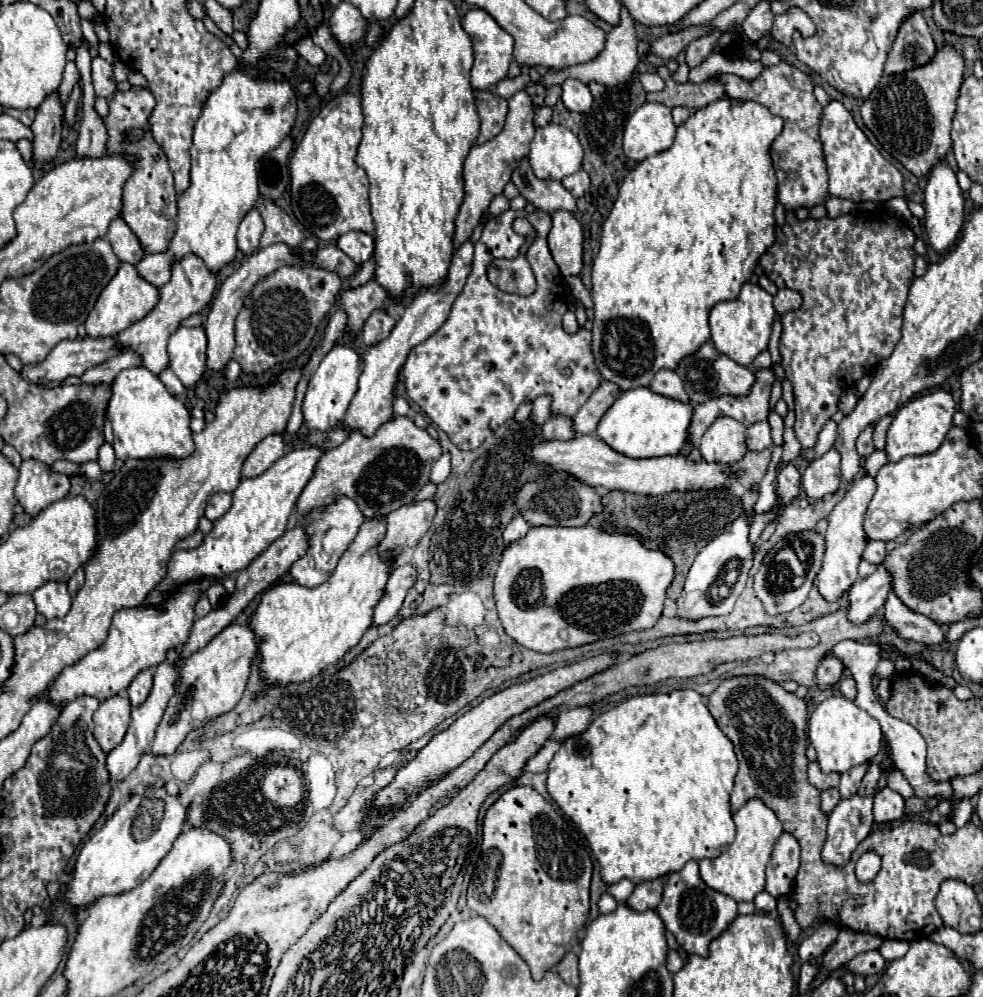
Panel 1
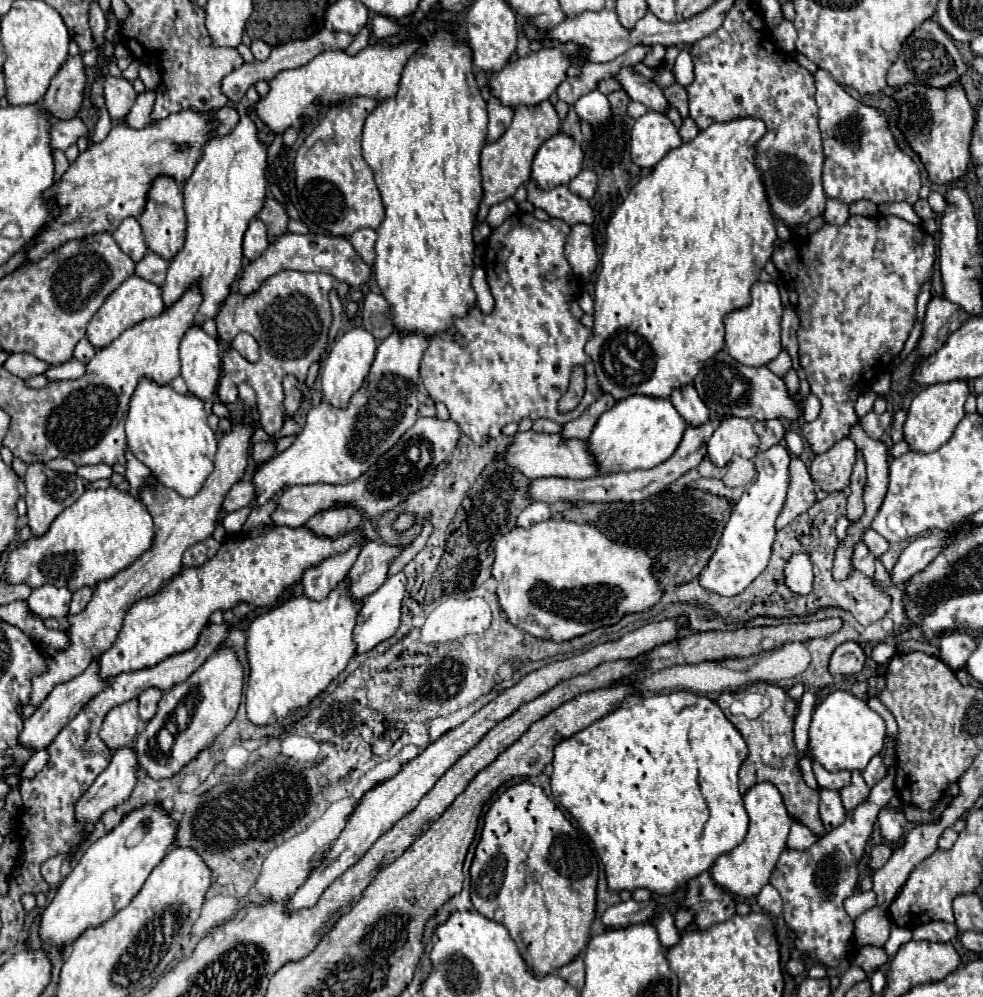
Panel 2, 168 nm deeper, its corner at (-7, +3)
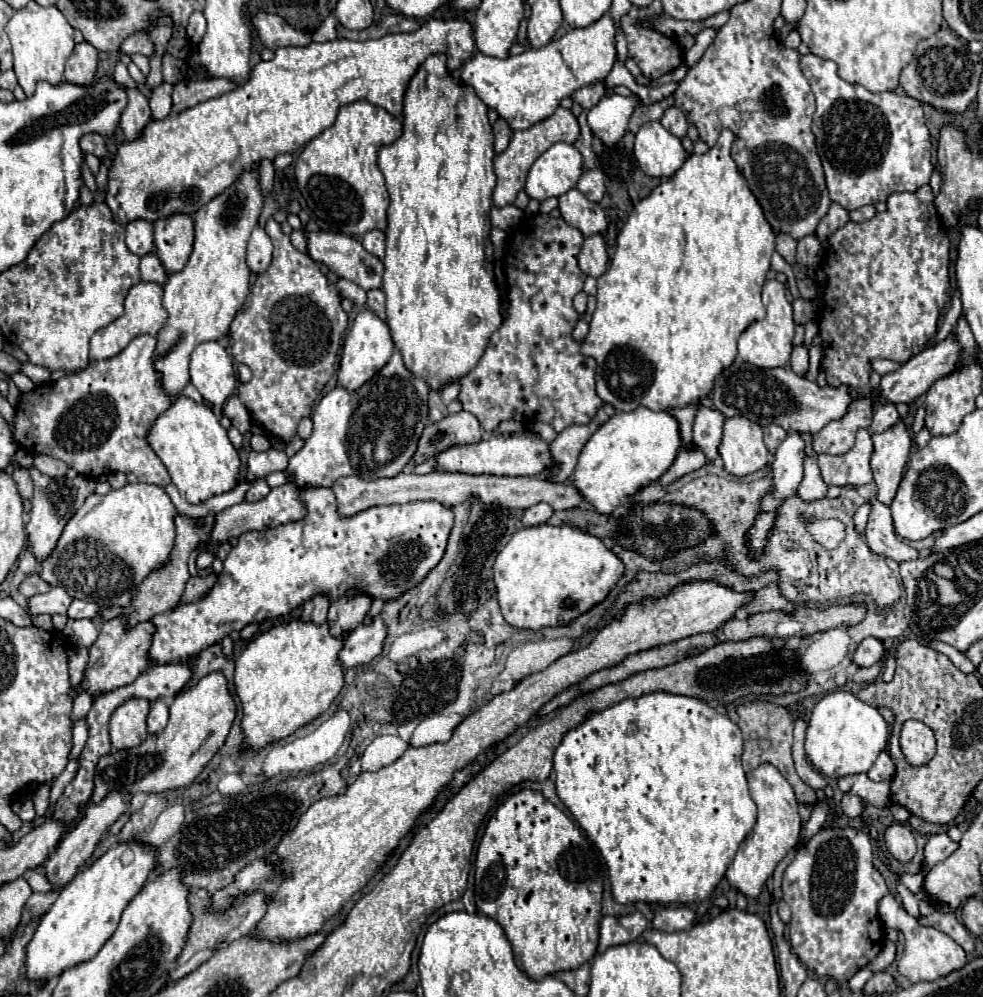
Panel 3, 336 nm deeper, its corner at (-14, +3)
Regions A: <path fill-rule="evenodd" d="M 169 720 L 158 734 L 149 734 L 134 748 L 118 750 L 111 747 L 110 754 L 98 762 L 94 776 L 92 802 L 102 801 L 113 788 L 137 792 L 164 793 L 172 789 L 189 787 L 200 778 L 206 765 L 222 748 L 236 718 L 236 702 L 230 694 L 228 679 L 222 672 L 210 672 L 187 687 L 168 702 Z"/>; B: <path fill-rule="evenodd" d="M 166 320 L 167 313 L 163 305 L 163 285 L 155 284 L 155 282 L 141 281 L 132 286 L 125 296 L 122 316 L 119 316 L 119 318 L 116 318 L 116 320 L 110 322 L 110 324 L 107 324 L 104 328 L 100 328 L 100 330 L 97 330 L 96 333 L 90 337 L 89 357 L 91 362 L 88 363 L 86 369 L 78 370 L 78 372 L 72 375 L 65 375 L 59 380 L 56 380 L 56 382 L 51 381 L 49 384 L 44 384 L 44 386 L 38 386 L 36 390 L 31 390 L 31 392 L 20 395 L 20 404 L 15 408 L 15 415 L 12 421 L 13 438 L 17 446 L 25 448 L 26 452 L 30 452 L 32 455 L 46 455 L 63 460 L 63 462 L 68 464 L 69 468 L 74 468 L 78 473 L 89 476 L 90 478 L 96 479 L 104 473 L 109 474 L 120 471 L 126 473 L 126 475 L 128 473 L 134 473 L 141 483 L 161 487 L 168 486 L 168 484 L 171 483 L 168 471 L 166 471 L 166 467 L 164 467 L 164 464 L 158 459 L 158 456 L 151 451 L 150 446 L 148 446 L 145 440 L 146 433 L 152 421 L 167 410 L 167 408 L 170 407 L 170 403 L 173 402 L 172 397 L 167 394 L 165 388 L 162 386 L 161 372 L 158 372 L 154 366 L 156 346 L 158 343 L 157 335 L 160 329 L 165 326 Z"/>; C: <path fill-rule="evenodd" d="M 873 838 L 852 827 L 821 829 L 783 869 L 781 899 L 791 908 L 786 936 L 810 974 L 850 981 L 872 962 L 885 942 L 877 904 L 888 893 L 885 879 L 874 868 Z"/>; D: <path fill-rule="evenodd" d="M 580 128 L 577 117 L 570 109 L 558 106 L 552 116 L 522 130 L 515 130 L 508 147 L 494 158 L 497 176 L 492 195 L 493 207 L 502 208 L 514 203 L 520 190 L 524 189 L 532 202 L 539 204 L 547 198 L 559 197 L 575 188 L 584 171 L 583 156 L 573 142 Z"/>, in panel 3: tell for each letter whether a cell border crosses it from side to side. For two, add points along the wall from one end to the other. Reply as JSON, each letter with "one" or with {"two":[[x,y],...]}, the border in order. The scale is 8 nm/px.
{"A":"one","B":{"two":[[156,336],[150,333],[136,335],[112,357],[91,361]]},"C":"one","D":{"two":[[572,143],[561,140],[552,143],[531,164],[527,171],[524,188]]}}

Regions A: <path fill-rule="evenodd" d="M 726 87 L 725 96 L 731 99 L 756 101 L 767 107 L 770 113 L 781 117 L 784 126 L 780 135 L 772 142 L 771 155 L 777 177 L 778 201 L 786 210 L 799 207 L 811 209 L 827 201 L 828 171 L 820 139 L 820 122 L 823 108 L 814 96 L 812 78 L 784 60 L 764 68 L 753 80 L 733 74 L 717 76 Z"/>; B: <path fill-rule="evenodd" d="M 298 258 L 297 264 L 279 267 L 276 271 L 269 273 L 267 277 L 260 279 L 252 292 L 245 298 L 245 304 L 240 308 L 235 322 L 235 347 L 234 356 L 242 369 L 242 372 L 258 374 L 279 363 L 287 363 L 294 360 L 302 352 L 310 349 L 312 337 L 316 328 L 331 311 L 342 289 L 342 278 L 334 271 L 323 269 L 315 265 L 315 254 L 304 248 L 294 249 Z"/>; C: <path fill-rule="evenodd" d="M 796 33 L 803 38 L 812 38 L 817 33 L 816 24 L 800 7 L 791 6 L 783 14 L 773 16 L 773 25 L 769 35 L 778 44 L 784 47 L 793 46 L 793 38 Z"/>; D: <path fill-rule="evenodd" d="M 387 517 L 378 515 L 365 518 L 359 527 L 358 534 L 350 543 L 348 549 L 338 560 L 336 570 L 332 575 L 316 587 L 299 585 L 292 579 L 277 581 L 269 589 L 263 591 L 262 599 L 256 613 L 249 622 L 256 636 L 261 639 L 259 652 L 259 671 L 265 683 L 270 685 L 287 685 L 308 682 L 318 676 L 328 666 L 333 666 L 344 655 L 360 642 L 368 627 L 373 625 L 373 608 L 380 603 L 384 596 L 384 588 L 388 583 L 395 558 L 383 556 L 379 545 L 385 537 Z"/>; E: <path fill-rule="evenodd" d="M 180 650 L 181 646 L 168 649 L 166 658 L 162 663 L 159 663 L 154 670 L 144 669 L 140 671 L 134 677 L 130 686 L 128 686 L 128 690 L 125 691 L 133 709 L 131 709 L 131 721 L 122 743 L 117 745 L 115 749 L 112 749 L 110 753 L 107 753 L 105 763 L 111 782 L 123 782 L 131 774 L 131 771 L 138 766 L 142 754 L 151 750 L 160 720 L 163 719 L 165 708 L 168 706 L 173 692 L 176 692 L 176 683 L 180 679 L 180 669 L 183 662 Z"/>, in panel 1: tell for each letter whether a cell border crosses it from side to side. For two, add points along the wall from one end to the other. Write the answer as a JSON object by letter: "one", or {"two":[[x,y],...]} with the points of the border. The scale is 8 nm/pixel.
{"A":"one","B":"one","C":"one","D":"one","E":{"two":[[153,670],[152,684],[147,696],[140,704],[133,707]]}}

